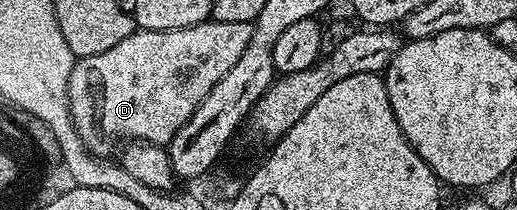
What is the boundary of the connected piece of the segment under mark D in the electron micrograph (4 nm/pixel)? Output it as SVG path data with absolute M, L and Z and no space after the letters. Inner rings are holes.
M208 21L185 29L144 31L137 29L125 41L117 41L113 49L105 53L93 53L93 57L76 58L73 73L69 73L67 89L68 111L73 125L87 150L100 157L110 156L115 146L128 141L142 141L147 145L166 145L171 138L193 117L197 105L209 97L213 85L237 65L237 57L249 45L252 24L217 23Z

